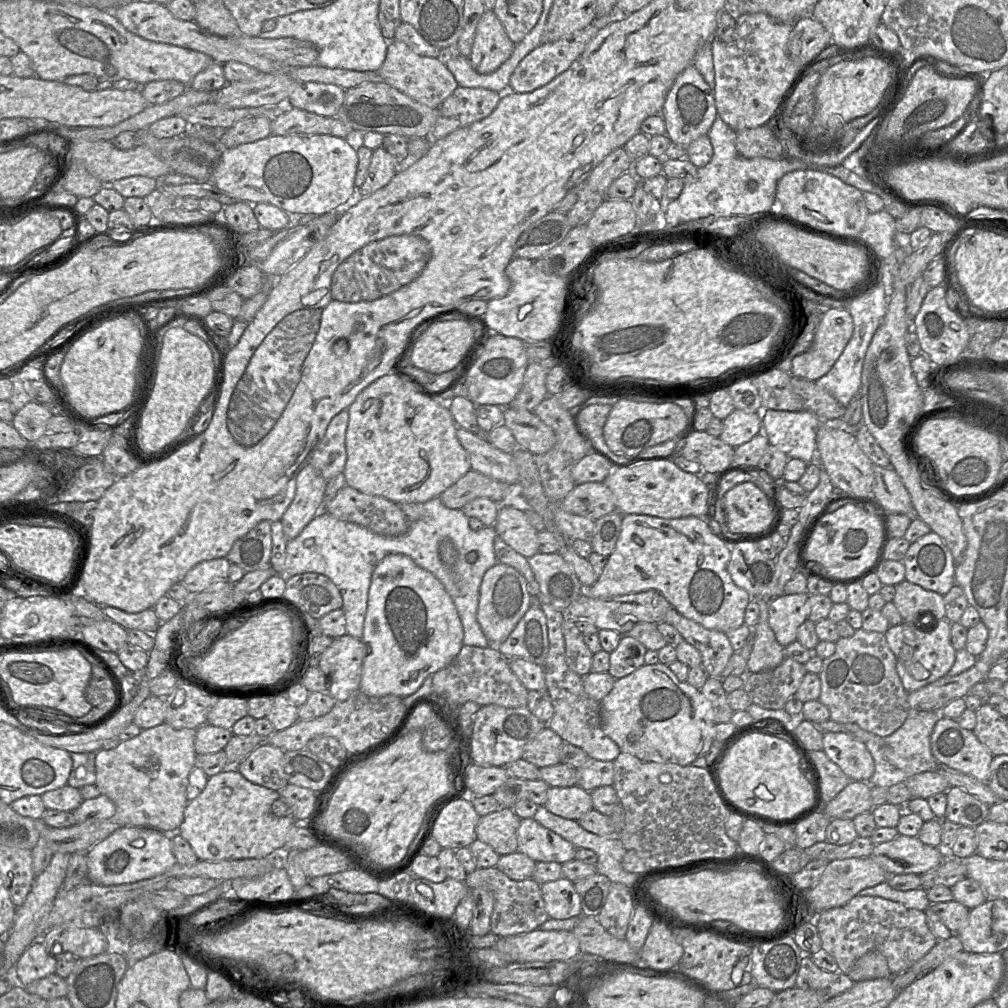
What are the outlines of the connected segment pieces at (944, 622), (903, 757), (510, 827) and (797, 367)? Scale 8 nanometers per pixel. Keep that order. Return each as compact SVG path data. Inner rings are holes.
M920 616L916 623L902 622L899 625L891 625L884 633L889 648L896 658L897 673L908 693L947 675L955 662L956 650L950 641L950 627L953 622L943 618L931 627L924 624L927 618L930 617Z
M913 711L900 728L889 736L865 743L874 760L874 773L868 781L871 786L889 788L904 782L909 777L927 772L936 772L938 762L931 752L930 737L935 724L941 717L940 712Z
M502 808L480 818L476 827L477 839L488 844L500 856L512 854L518 849L520 822L521 818L511 808Z
M831 308L821 317L811 347L792 359L792 376L816 381L827 374L852 337L854 323L846 309Z

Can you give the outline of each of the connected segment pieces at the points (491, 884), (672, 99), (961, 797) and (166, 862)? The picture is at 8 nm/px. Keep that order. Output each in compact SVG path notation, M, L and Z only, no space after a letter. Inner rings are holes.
M490 867L477 868L467 874L464 883L469 889L482 888L493 894L495 904L490 919L490 932L499 937L532 932L549 919L540 885L532 878L515 881L496 867Z
M687 66L676 78L668 91L661 111L666 125L666 135L671 142L681 145L686 151L691 142L707 135L718 117L714 93L694 66Z
M950 787L947 792L945 818L948 821L976 828L988 819L989 807L960 787Z
M124 826L117 829L87 851L87 881L112 886L131 884L164 873L177 863L171 849L170 835L144 827Z

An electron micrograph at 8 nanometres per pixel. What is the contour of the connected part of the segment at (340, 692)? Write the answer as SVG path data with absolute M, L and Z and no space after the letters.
M349 634L334 638L329 647L320 655L318 667L328 678L328 693L337 701L345 701L360 688L362 665L367 646Z

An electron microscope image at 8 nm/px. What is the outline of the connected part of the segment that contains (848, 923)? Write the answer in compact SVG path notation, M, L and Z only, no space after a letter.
M856 895L845 905L823 911L813 919L822 948L835 958L844 974L867 952L879 951L885 956L891 975L898 975L925 956L939 941L928 928L924 911L876 896Z

